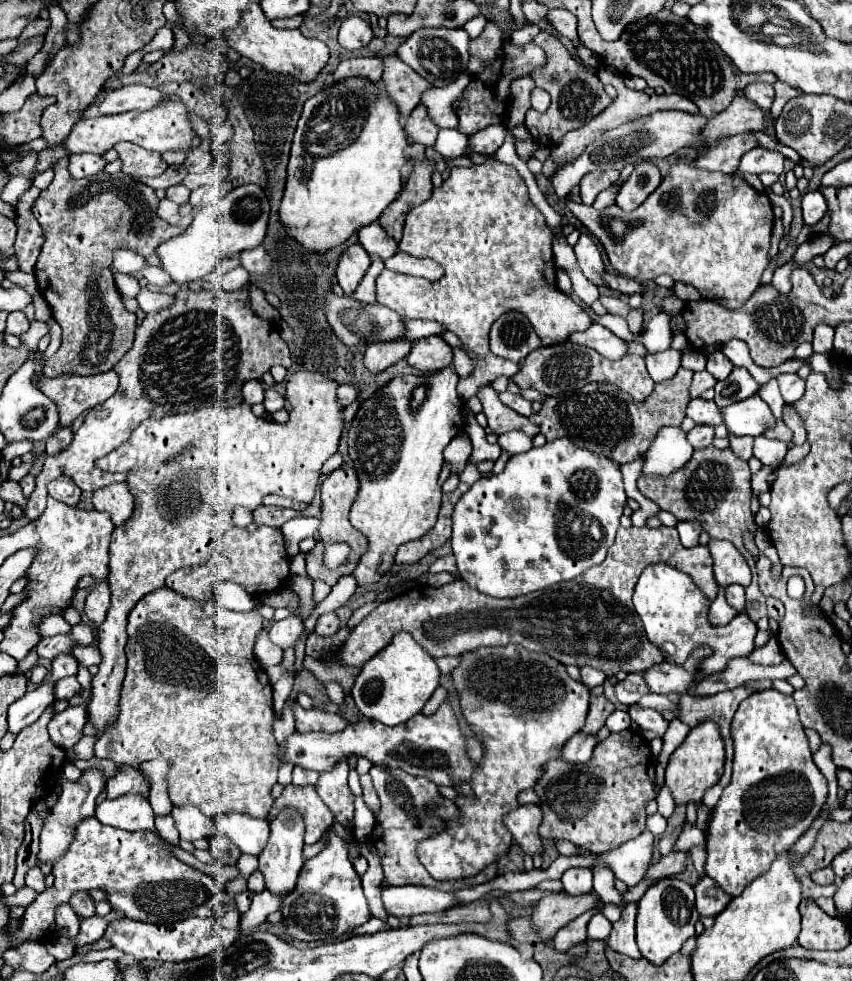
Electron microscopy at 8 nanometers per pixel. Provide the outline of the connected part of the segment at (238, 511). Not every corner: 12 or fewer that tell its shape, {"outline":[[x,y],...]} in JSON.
{"outline":[[234,507],[232,521],[236,527],[252,525],[248,507]]}

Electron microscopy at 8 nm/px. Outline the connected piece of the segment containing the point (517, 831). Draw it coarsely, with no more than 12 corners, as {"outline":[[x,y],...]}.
{"outline":[[538,805],[514,807],[504,825],[528,855],[542,853]]}

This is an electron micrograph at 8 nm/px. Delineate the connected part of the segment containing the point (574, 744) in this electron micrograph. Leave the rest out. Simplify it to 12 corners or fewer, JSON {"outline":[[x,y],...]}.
{"outline":[[576,733],[562,747],[562,761],[586,763],[596,737]]}

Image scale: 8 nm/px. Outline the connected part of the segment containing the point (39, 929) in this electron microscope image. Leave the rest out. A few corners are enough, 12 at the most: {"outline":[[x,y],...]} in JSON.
{"outline":[[84,819],[10,941],[44,939],[76,891],[144,923],[212,917],[226,889],[158,831]]}

